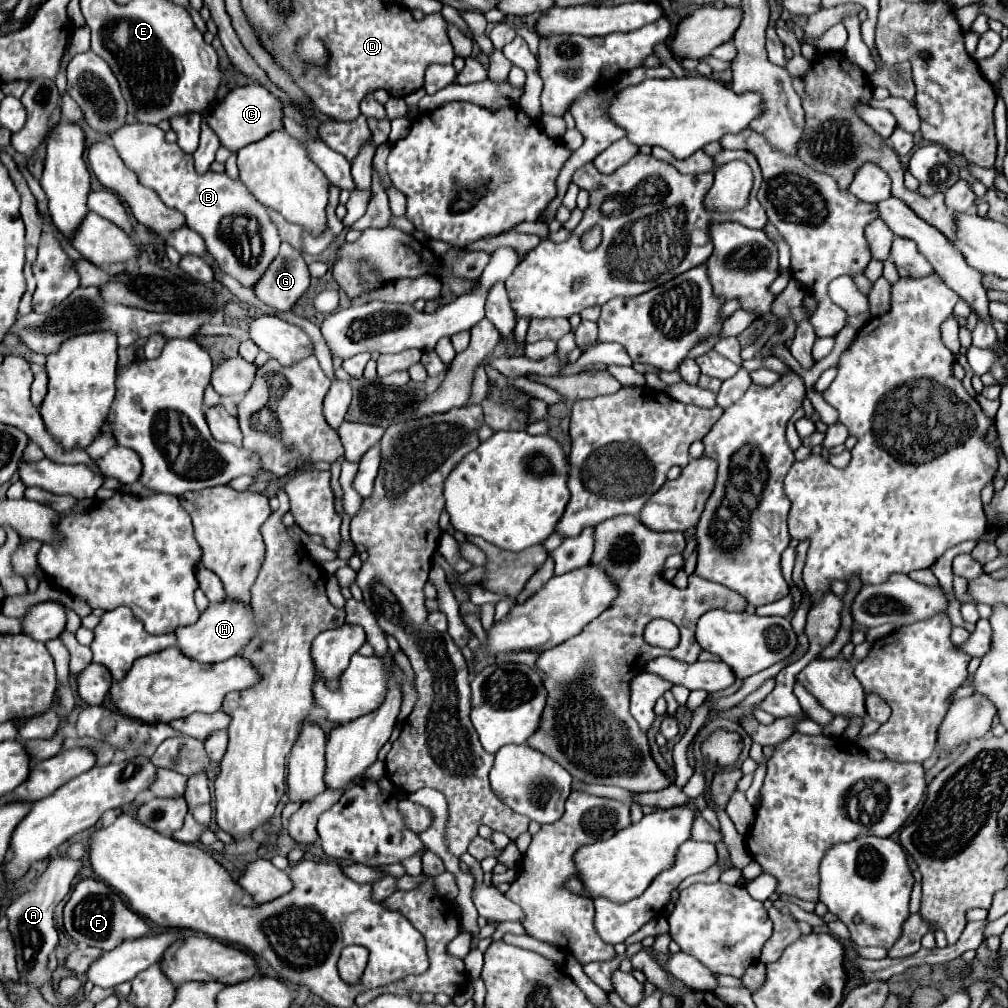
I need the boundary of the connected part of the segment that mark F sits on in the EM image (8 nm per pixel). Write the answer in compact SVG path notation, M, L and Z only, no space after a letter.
M84 879L76 883L68 903L64 905L64 927L80 945L92 945L102 951L112 951L126 939L136 939L150 933L148 923L138 913L130 911L118 893L96 879Z

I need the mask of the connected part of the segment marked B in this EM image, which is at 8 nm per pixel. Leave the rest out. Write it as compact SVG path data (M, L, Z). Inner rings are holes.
M136 123L136 125L124 125L116 135L110 135L112 145L118 149L124 163L138 175L138 181L158 193L158 197L164 201L164 205L178 209L186 217L186 225L202 235L206 241L206 249L212 253L220 269L232 277L236 277L242 285L252 287L256 279L268 269L268 263L278 255L280 237L276 225L268 217L268 207L264 207L242 181L230 179L226 173L214 173L206 171L204 175L196 173L192 155L184 153L176 143L168 143L164 139L164 131L156 125ZM228 215L246 215L258 219L260 225L260 237L262 237L262 255L254 265L242 263L229 242L222 240L220 234L220 221Z

